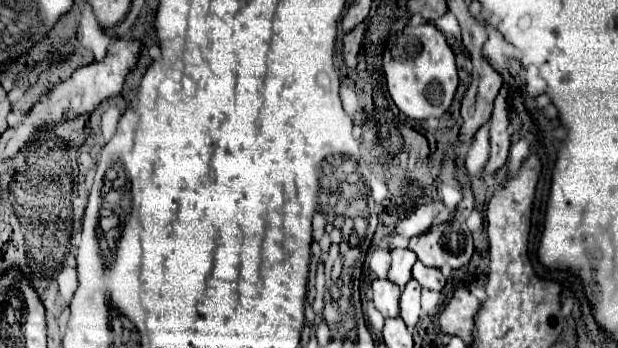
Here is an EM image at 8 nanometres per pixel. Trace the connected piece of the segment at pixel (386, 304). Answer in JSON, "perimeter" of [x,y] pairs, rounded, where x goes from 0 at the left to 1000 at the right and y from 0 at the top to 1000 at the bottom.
{"perimeter":[[[605,805],[602,810],[605,839],[605,879],[618,897],[618,908],[644,908],[647,902],[647,828],[634,816],[631,805]]]}

